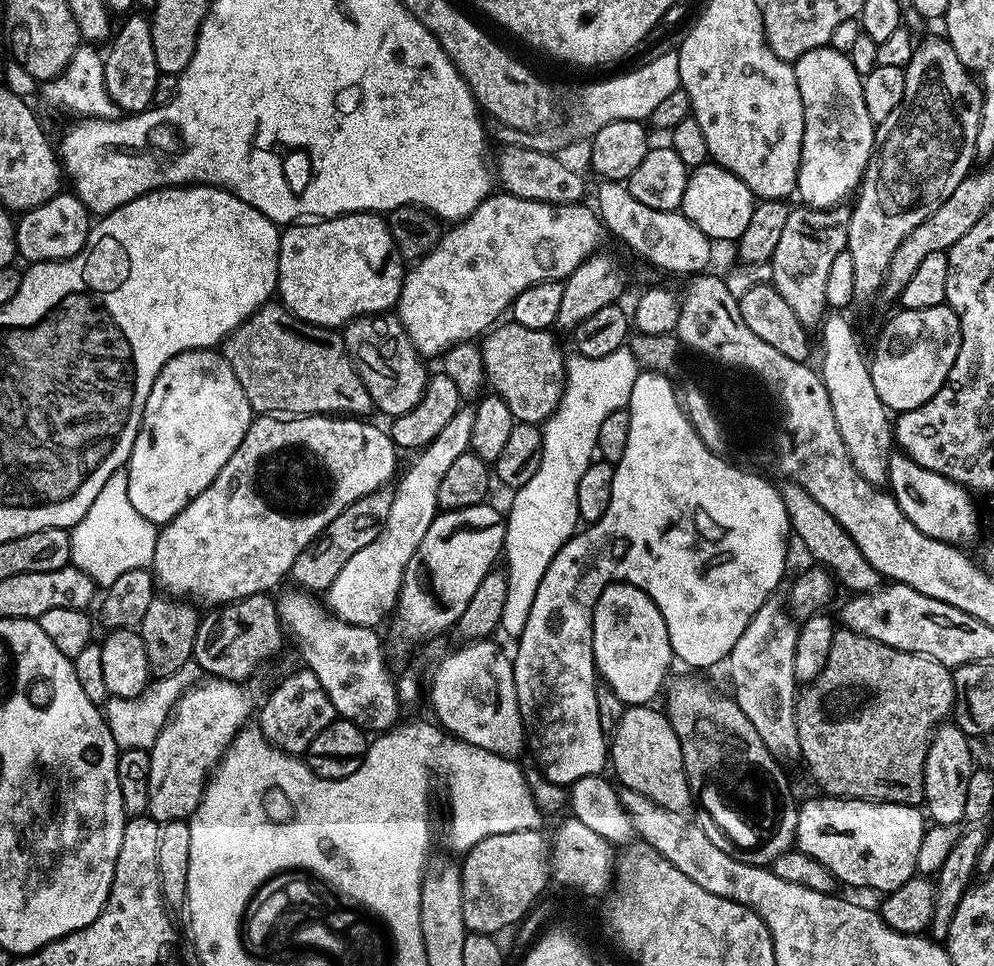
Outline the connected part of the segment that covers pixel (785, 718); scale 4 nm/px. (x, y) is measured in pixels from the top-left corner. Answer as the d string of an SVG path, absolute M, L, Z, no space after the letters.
M773 594L765 604L750 618L746 630L742 630L742 638L734 642L734 650L730 650L726 661L728 676L732 679L731 691L734 693L736 705L750 718L750 726L758 730L758 738L769 748L777 758L796 756L800 750L798 734L796 733L796 697L798 681L794 674L794 646L798 642L798 624L786 607L783 595Z

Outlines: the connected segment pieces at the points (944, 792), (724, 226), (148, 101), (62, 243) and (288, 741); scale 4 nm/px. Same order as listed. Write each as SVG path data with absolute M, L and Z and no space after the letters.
M955 722L936 725L929 739L922 804L932 824L959 825L968 808L968 787L972 784L972 748L968 744L971 744L970 737Z
M709 162L689 171L686 194L682 194L679 211L712 242L736 242L739 241L742 230L746 230L746 225L750 223L750 214L754 214L756 205L752 191L746 186L746 182L742 182L742 178L738 178L721 164Z
M129 15L124 25L115 29L111 37L112 49L108 57L103 57L102 70L106 74L106 86L103 91L107 99L116 103L117 109L124 114L147 112L154 104L154 90L158 86L158 78L162 75L158 62L154 58L154 38L152 37L152 21L147 15Z
M64 190L59 196L50 198L50 202L42 202L42 206L23 213L15 225L16 251L21 257L25 256L25 261L68 260L77 256L88 241L90 213L79 196Z
M307 670L286 677L269 694L268 701L265 702L264 709L262 708L263 704L258 712L260 731L275 748L293 754L307 753L310 742L314 742L314 738L318 738L318 734L322 734L322 730L326 730L326 726L330 726L330 722L337 719L326 690L322 690L322 682L318 682L316 675Z

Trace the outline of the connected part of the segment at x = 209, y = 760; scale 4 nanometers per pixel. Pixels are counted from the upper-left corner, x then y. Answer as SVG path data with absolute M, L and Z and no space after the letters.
M204 678L192 685L187 692L180 695L172 709L168 723L156 736L156 741L150 746L150 802L147 815L161 825L175 820L188 820L200 804L204 787L208 785L208 777L216 771L217 764L232 745L232 739L240 733L240 729L253 719L257 707L256 696L248 689L249 685L234 680L219 678Z

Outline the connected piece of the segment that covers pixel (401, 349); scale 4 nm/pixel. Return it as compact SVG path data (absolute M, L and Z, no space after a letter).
M399 315L360 316L344 325L342 335L348 357L355 364L356 373L368 387L377 413L385 412L388 418L395 418L418 406L418 400L426 390L430 369L424 365L427 364L425 357L420 355L414 342L410 342Z

